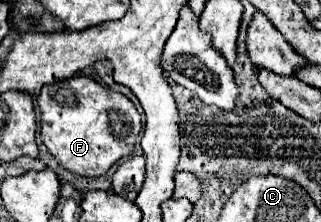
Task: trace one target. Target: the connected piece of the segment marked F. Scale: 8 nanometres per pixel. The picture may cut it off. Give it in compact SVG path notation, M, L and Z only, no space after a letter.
M82 74L42 86L42 90L38 94L38 106L42 112L40 136L42 136L44 146L50 150L50 154L66 170L70 170L78 176L102 176L102 174L106 174L112 164L116 164L118 160L132 154L136 138L140 134L140 128L142 128L140 114L138 114L136 106L126 96L122 96L122 94L102 86L94 78L82 76Z

